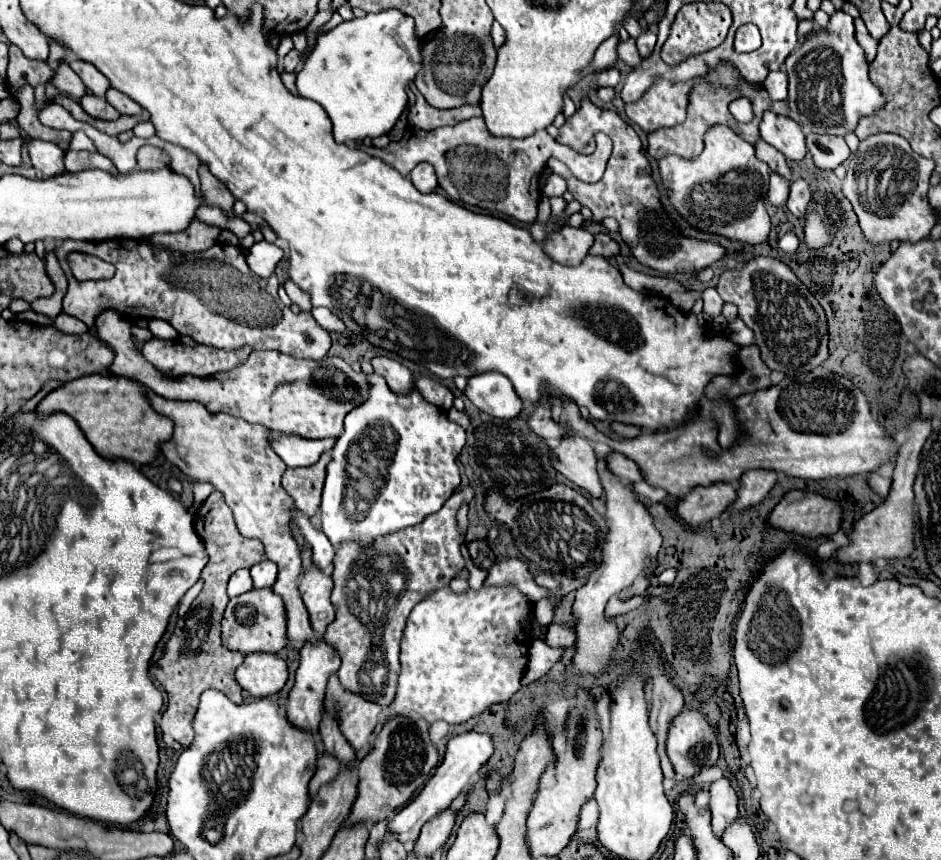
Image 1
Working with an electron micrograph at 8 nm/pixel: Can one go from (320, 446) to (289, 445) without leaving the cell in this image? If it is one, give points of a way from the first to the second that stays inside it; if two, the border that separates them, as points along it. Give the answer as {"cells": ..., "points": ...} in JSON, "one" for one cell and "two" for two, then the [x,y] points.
{"cells":"one","points":[[305,448]]}

